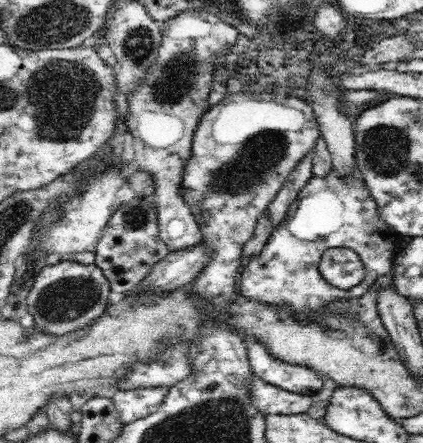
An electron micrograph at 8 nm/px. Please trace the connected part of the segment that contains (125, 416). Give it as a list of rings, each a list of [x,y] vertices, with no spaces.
[[[147,386],[147,388],[118,389],[111,397],[119,420],[123,425],[157,412],[167,396],[168,388],[164,386]]]

